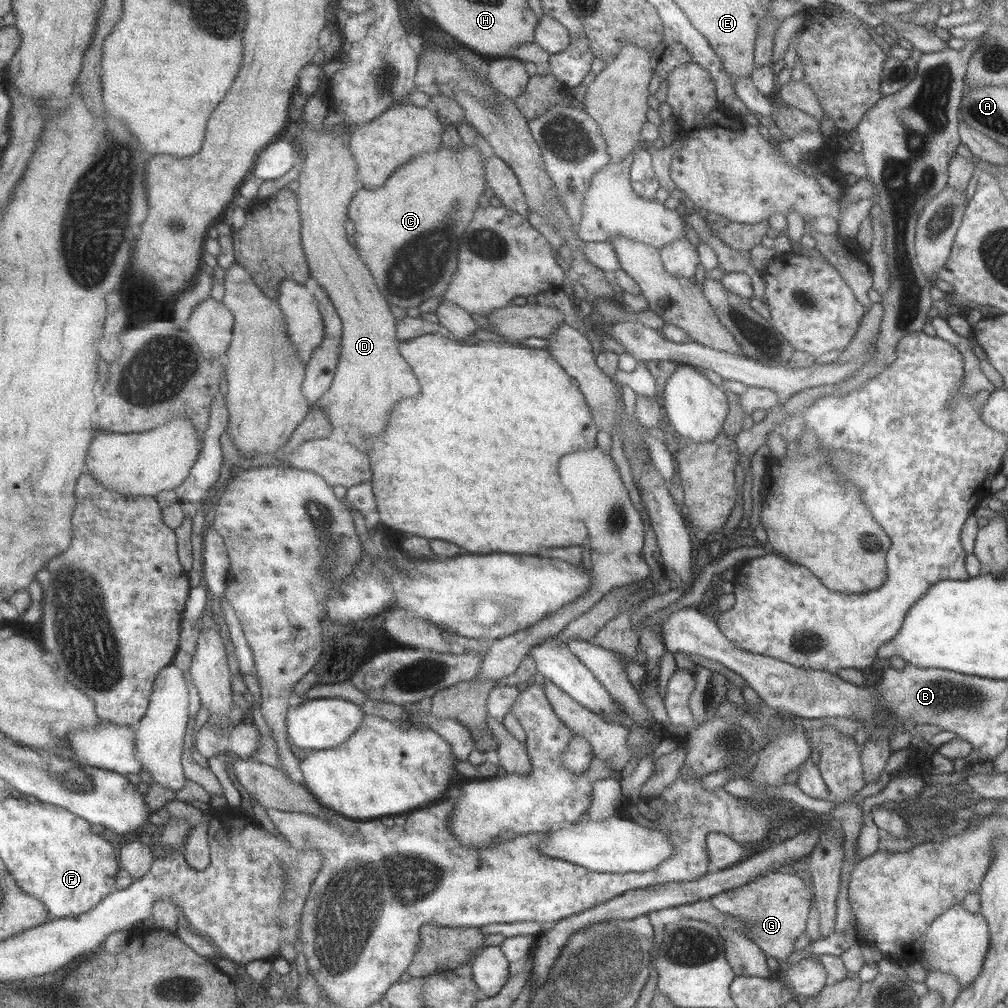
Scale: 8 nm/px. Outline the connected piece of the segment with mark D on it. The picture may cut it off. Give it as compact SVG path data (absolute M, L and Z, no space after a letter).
M304 124L301 130L300 144L302 144L301 169L297 177L296 201L300 216L300 240L301 247L308 265L309 279L317 282L317 285L327 293L329 301L335 307L337 316L342 322L340 336L340 349L338 351L337 370L329 388L309 407L318 406L327 420L335 428L343 428L347 432L347 440L355 444L362 453L366 454L366 444L359 444L364 440L363 434L377 436L385 428L387 412L393 408L395 402L399 402L403 396L413 396L419 392L419 384L407 366L405 360L397 350L398 338L396 337L395 318L389 311L389 304L383 298L382 291L375 286L374 276L365 264L359 260L355 248L347 242L347 234L344 225L348 220L348 204L355 190L359 188L358 172L353 155L348 145L339 134L335 125L324 128L316 133L309 125Z

